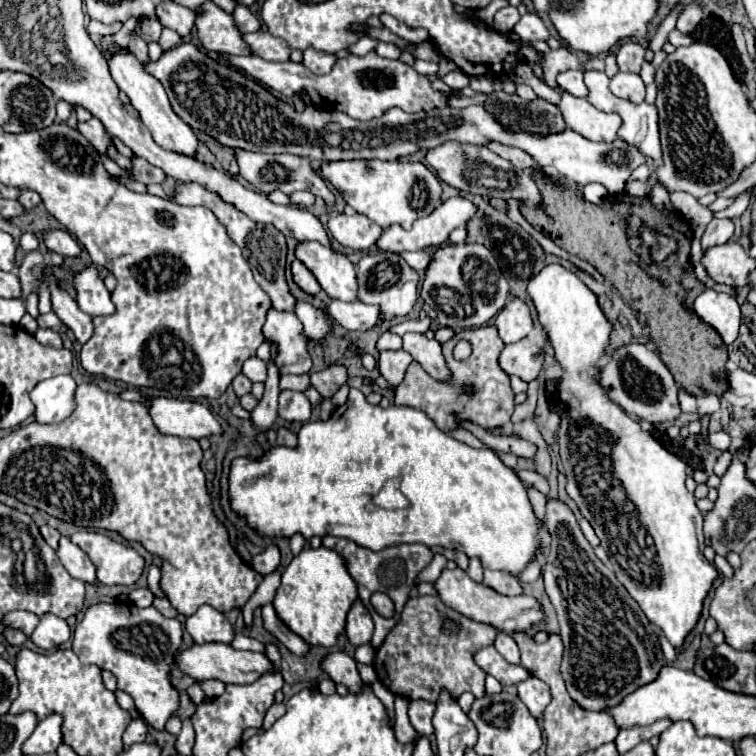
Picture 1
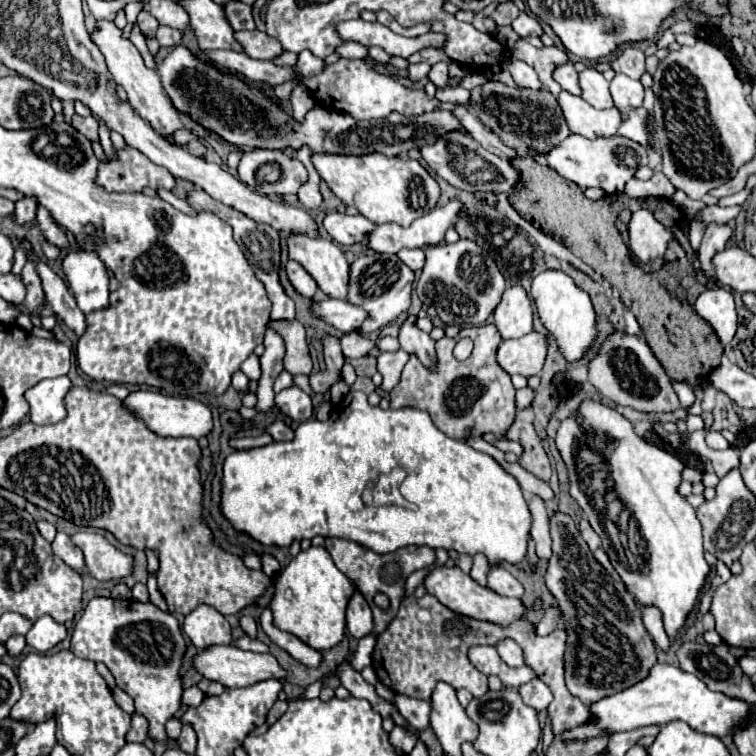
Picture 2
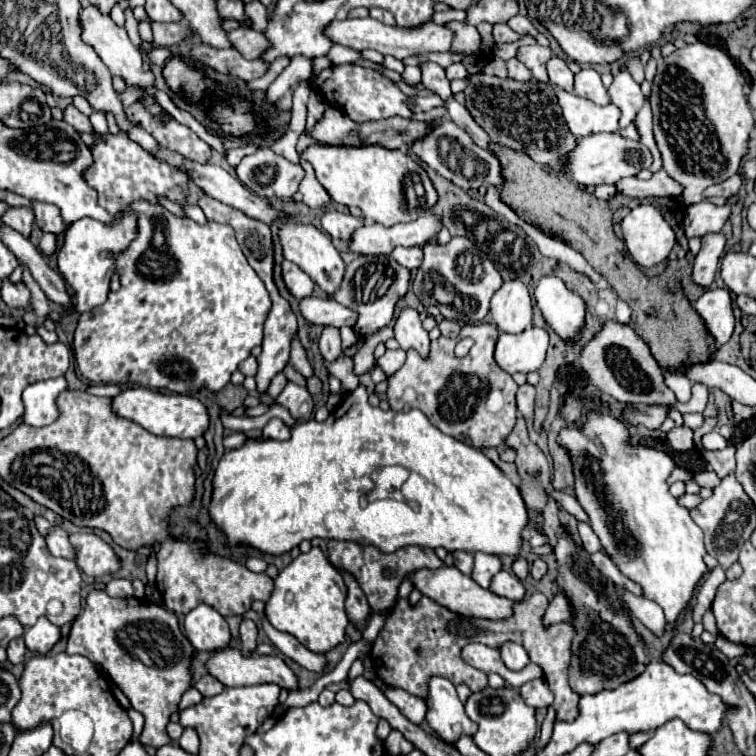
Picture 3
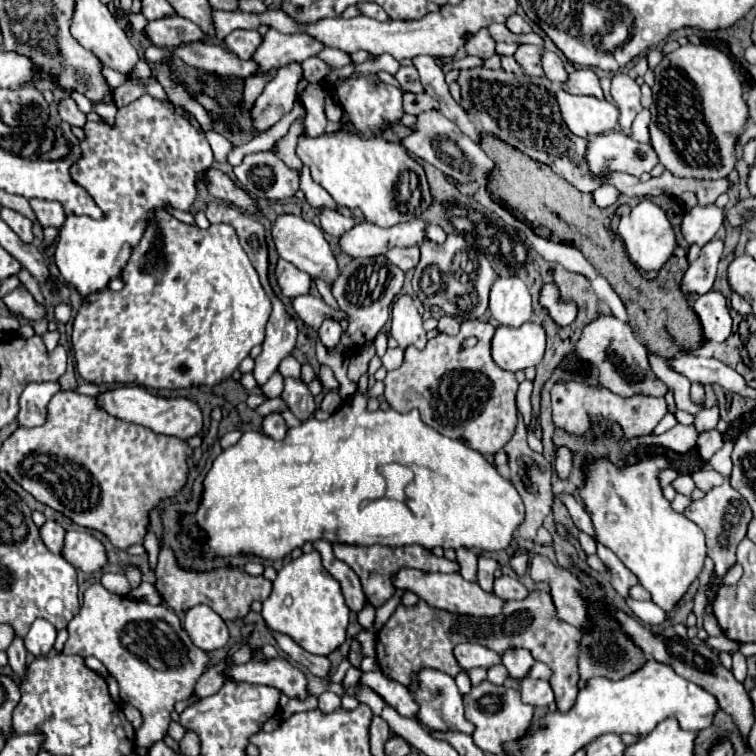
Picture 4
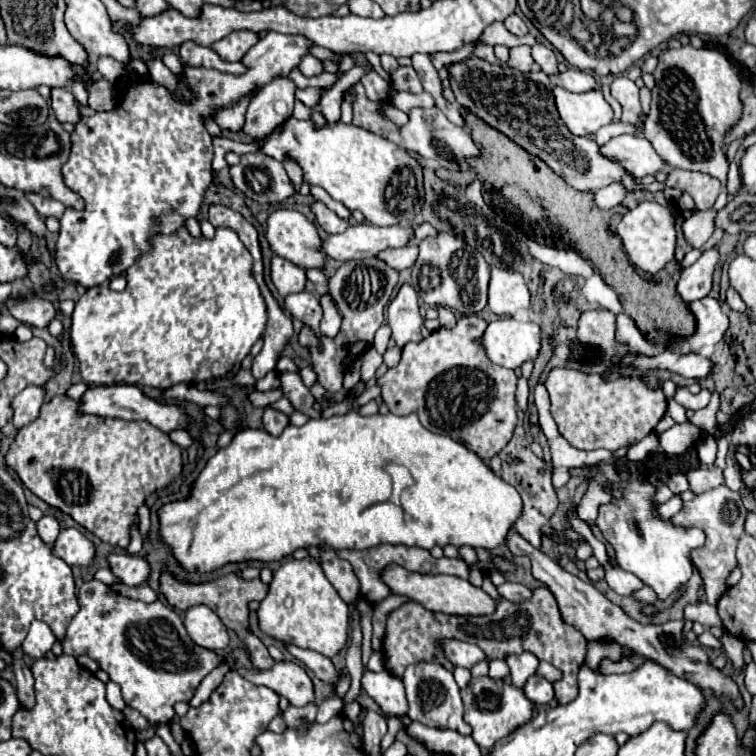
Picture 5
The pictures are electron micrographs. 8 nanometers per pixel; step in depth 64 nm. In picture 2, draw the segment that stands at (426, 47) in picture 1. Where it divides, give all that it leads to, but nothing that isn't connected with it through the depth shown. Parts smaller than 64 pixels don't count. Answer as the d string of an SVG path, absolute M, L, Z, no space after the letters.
M426 48L421 50L420 52L411 55L407 60L410 64L426 62L430 65L442 61L451 61L443 50L438 50L436 48Z

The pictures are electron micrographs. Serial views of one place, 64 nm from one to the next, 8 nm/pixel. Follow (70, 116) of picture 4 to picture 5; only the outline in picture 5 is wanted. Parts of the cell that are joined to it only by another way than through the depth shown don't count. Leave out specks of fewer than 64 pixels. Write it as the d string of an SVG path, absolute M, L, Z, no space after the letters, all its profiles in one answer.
M52 88L50 104L58 122L78 122L78 108L74 106L74 96L66 88Z

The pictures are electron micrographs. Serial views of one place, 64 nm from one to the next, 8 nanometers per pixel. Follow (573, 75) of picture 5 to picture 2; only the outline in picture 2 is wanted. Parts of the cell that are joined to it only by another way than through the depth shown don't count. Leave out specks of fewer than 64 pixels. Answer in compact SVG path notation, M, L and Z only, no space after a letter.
M586 68L586 70L580 72L578 80L580 80L582 98L586 102L590 102L594 108L610 108L612 106L612 96L608 92L608 82L604 80L604 76L598 70Z

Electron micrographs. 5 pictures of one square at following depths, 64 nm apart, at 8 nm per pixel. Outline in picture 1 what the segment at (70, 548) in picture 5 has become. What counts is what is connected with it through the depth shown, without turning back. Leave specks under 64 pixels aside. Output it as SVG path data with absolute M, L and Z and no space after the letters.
M82 530L72 534L70 540L88 554L92 564L96 566L96 578L102 584L130 586L140 578L144 560L136 550L118 544L100 532Z

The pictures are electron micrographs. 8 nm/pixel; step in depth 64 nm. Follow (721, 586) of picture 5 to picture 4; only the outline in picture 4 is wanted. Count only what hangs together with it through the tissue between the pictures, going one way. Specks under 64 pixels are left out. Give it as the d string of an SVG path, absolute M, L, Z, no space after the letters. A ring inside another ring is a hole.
M726 480L722 486L712 488L710 492L706 492L704 498L690 502L690 506L684 510L684 516L688 516L688 520L692 520L696 526L700 526L706 534L708 556L714 562L714 570L712 570L712 576L710 576L710 582L712 582L710 602L714 602L716 592L720 588L716 578L724 578L724 574L736 564L736 546L746 536L746 528L748 528L748 522L752 520L752 512L748 508L748 502L740 496L740 492L734 490L730 486L730 482ZM724 522L726 522L726 528L724 528Z

